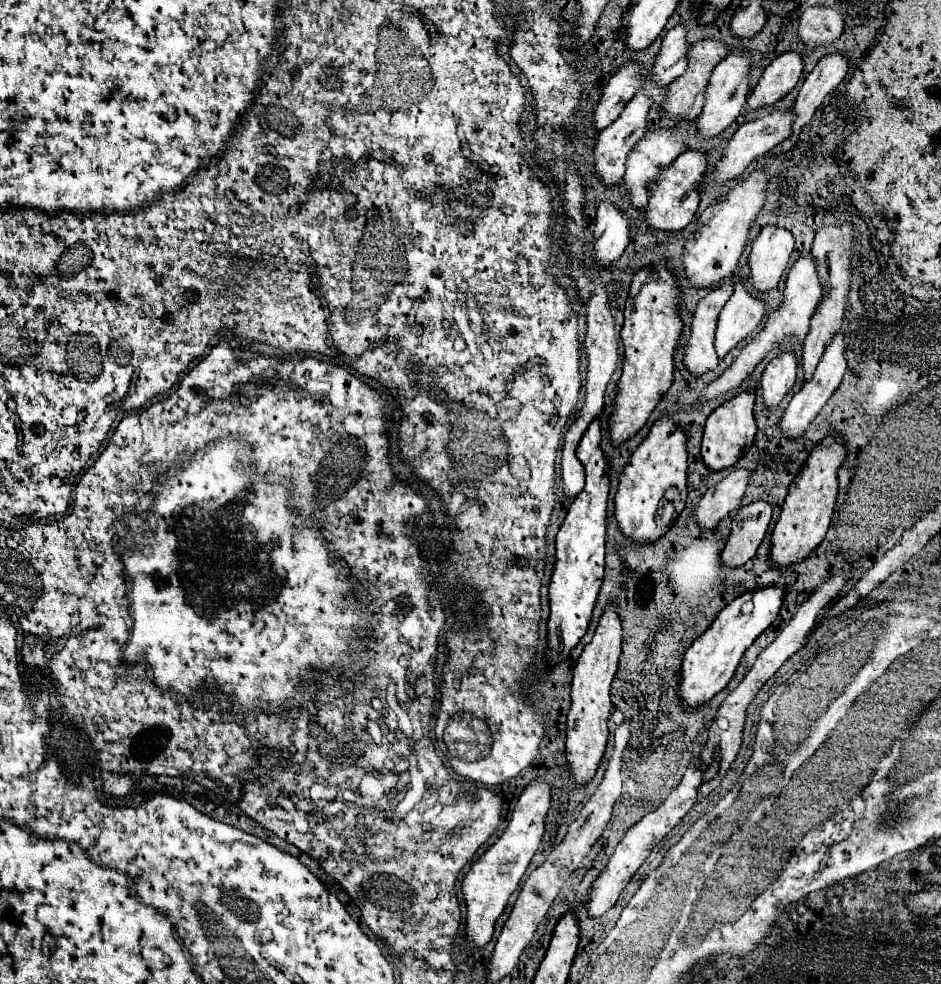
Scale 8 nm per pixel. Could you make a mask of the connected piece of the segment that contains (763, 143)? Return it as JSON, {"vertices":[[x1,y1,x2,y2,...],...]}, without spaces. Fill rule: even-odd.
{"vertices":[[775,110,775,112,769,114,769,116,763,116,763,118,755,120,755,122,743,124,743,126,735,132,735,136,729,140,729,146,727,146,723,158,715,164,715,168,713,168,713,182,715,182,715,184,725,184,725,182,729,182,729,180,739,178,739,176,743,174,743,170,749,166,751,160,755,160,755,158,771,152,781,140,785,140,785,138,789,136,793,118,795,118,793,110]]}

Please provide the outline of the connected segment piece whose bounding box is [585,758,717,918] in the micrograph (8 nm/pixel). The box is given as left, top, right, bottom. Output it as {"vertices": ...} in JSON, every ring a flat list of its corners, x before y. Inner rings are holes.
{"vertices":[[695,758,695,760,691,762,691,766,687,768,687,772,685,772,681,784,669,794,669,798,667,798,657,810,649,812,649,814,643,816,637,824,633,824,633,826,627,830,625,838,617,844,615,854,609,858,607,866,603,868,603,872,599,874,599,878,593,882,593,886,591,886,591,890,589,890,585,908,587,908,587,914,589,914,591,918,605,914,605,912,617,902,621,890,629,884,631,876,633,876,633,874,639,870,639,866,647,860,647,856,651,854,651,850,653,850,653,848,669,834,669,830,673,830,673,828,679,824,679,820,691,810,691,806,693,806,693,802,695,802,695,798,697,798,697,786,699,786,701,782,705,782,705,780,711,780,711,778,717,774,717,764,711,764,711,766,707,768,707,772,701,772,701,770,695,770,697,762,699,762,699,758]]}

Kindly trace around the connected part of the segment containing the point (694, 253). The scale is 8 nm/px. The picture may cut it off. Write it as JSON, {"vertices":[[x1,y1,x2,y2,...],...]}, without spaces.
{"vertices":[[753,172,749,178,739,182,733,190,729,190,725,198,719,198,701,214,697,222,697,230,689,234,681,256,683,272,693,288,709,288,711,284,719,282,721,278,729,276,735,270,743,254,743,248,747,244,749,228,765,204,767,182,769,182,767,174]]}

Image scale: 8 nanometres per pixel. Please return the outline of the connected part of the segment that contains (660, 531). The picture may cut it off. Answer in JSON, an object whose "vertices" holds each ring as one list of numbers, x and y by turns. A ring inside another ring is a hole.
{"vertices":[[663,416,659,422,653,424,647,438,639,444,639,448,631,454,629,464,623,468,619,478,619,490,615,494,615,520,623,536,639,544,651,544,659,540,669,526,661,528,655,524,657,506,669,488,677,488,683,506,687,498,687,434,673,424,671,416]]}

